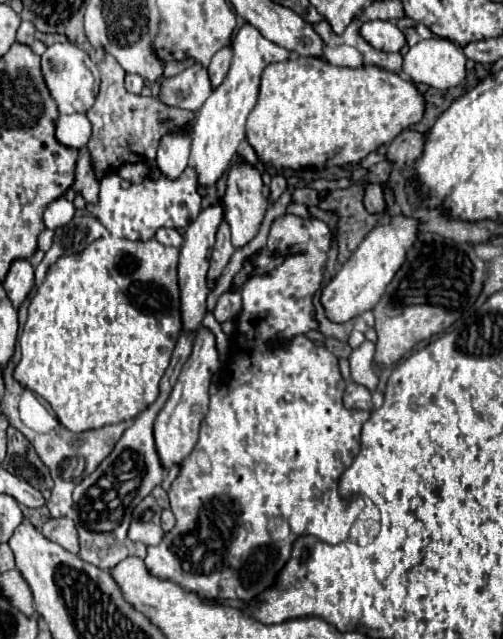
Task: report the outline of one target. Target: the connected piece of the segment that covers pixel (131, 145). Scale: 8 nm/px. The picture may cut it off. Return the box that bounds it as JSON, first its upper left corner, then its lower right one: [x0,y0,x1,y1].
[86,49,192,177]

